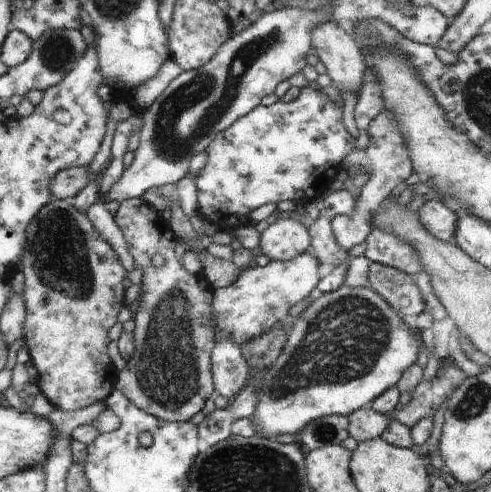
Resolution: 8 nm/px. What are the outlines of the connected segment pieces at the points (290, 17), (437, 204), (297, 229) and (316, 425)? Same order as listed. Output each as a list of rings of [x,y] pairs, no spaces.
[[[328,2],[326,6],[314,11],[284,7],[271,13],[258,14],[246,29],[238,34],[232,34],[204,66],[180,73],[180,76],[172,80],[168,88],[149,107],[139,109],[135,113],[142,124],[139,130],[139,146],[133,152],[134,160],[110,190],[101,196],[102,202],[116,200],[121,203],[128,199],[142,198],[147,190],[164,185],[175,185],[181,178],[189,175],[190,160],[199,152],[206,151],[207,146],[218,133],[254,110],[260,105],[264,96],[274,93],[274,89],[282,80],[292,78],[308,64],[306,56],[308,50],[312,48],[312,29],[318,23],[336,21],[331,16],[332,6],[334,4]]]
[[[427,201],[417,211],[420,224],[437,239],[455,244],[456,213],[440,201]]]
[[[290,217],[279,219],[269,225],[260,235],[263,254],[271,261],[291,261],[311,251],[311,236],[308,229]]]
[[[330,415],[311,420],[298,434],[297,442],[304,450],[326,445],[342,445],[349,436],[347,415]]]

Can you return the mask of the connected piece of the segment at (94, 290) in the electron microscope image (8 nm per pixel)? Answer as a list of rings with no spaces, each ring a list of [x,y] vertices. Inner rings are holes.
[[[54,199],[40,209],[40,212],[34,216],[33,221],[26,231],[26,244],[24,245],[25,253],[22,255],[21,262],[22,272],[25,276],[25,289],[23,299],[25,300],[25,323],[24,323],[24,342],[29,348],[29,357],[32,364],[38,371],[37,377],[34,380],[39,386],[39,390],[56,408],[63,411],[77,411],[90,406],[91,404],[105,401],[115,388],[118,370],[114,367],[110,357],[108,356],[108,343],[111,341],[108,338],[108,331],[117,322],[117,316],[120,309],[125,304],[125,288],[122,285],[122,280],[127,275],[126,270],[116,256],[114,249],[100,238],[98,231],[94,225],[88,220],[88,217],[80,212],[74,205],[71,205],[67,199]]]

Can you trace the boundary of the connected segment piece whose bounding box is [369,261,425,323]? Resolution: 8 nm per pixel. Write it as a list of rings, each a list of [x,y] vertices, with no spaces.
[[[372,261],[369,264],[369,281],[372,290],[404,320],[414,323],[425,312],[425,298],[412,275]]]

